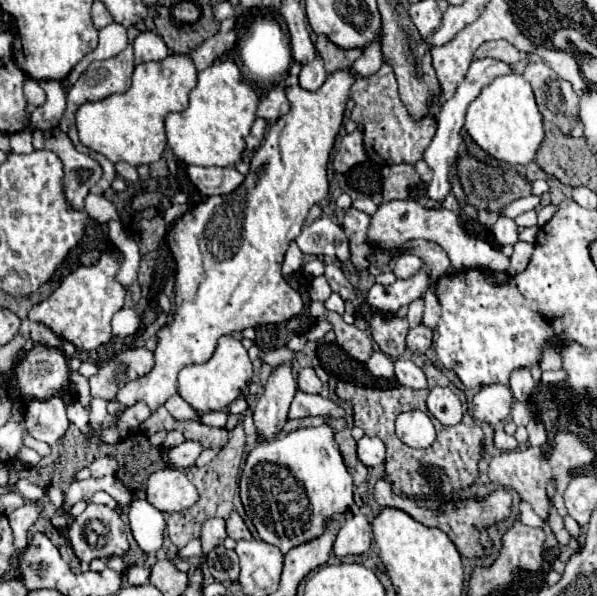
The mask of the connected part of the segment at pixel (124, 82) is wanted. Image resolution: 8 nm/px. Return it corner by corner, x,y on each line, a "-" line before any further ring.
129,26
129,28
127,28
127,34
129,34
129,44
127,44
127,48
125,48
123,52
119,52
117,56
113,56
113,58
109,58
109,60
91,62
89,68
85,70
85,76
81,74
79,80
77,80
77,82
71,86
71,90
67,92
67,112
65,112
63,120
59,122
59,128
61,128
65,134
69,134
69,138
73,140
73,144
75,144
77,150
87,152
87,148
79,142
77,128
75,128
75,112
77,112
77,108
79,108
81,104
89,102
89,100
103,100
103,98
107,98
107,96
111,96
111,94
121,94
121,92
125,92
125,90
129,88
129,84
131,84
131,74
133,74
133,68
135,68
135,64
133,64
133,40
135,40
135,36
139,34
139,30
137,30
135,26

